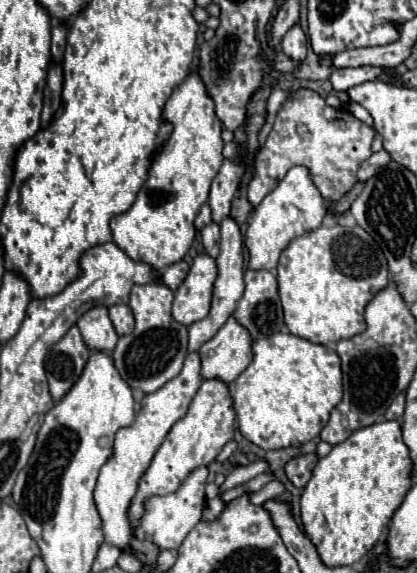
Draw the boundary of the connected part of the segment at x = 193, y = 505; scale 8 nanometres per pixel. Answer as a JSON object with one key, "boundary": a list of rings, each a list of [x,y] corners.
{"boundary":[[[197,467],[189,473],[189,477],[181,483],[181,487],[175,493],[169,495],[153,495],[143,501],[143,517],[133,531],[133,535],[141,541],[151,541],[159,549],[177,549],[183,539],[189,535],[189,531],[201,521],[203,509],[205,509],[205,483],[209,477],[207,467]]]}

